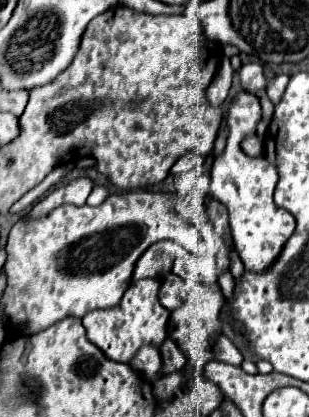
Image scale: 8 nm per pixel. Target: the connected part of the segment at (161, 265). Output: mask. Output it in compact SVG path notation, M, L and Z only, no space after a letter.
M159 240L153 246L149 246L143 256L137 260L135 270L133 270L133 280L141 280L141 278L157 278L157 276L165 276L171 272L171 264L173 264L173 256L171 256L171 248L173 242L171 240Z

